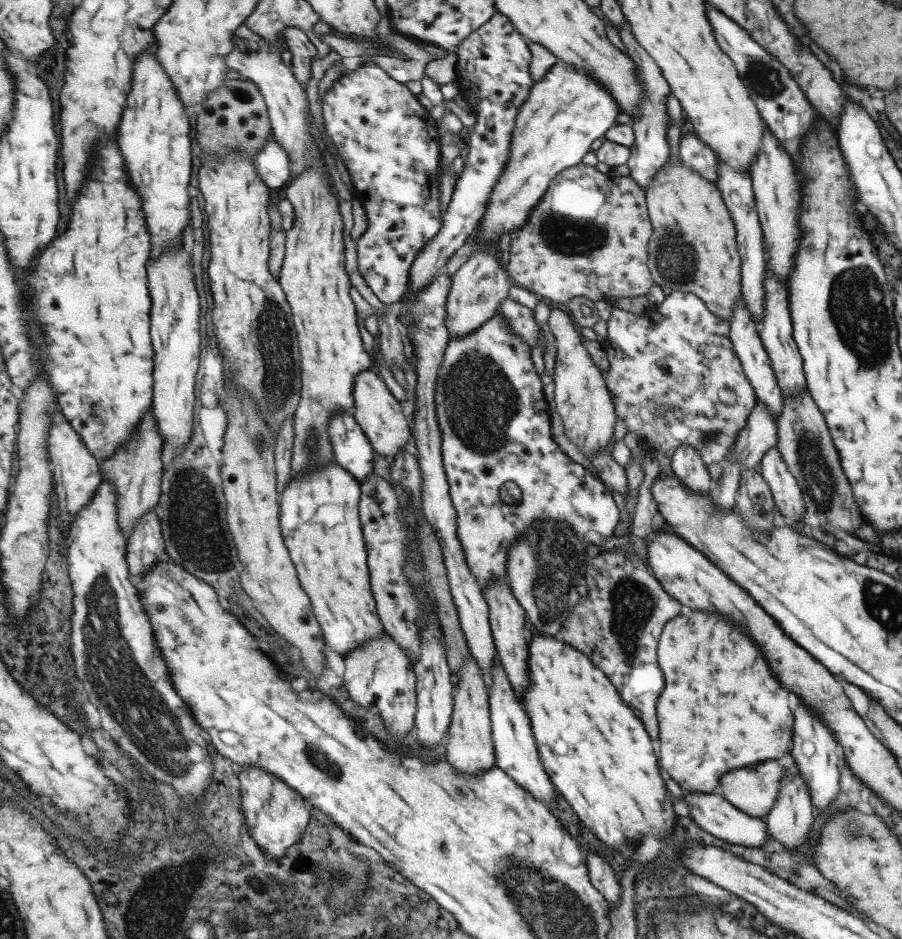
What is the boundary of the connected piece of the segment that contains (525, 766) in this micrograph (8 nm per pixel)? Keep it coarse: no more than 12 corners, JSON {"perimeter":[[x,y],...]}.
{"perimeter":[[500,658],[489,694],[496,766],[550,807],[528,710]]}

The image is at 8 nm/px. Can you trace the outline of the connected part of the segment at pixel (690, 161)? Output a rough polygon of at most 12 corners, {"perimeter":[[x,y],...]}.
{"perimeter":[[693,133],[679,139],[685,168],[716,187],[716,156]]}

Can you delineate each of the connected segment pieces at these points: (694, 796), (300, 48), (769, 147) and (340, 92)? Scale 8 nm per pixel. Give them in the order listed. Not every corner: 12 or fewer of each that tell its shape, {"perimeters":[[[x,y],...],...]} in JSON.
{"perimeters":[[[718,791],[683,792],[681,811],[733,845],[761,847],[766,824]],[[296,26],[284,30],[295,78],[307,88],[317,48]],[[765,124],[750,168],[766,264],[787,291],[802,237],[790,156]],[[348,67],[324,128],[365,208],[360,274],[399,304],[440,233],[442,138],[406,83]]]}

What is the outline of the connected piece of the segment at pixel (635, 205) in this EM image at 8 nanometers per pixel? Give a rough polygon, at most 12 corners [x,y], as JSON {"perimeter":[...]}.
{"perimeter":[[559,173],[505,269],[556,303],[646,294],[644,191]]}

